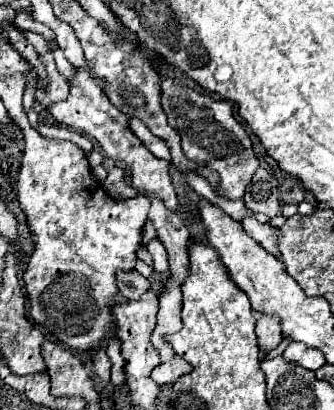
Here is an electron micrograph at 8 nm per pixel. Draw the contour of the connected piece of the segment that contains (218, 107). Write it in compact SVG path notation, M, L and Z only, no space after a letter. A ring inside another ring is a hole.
M161 74L161 80L163 112L167 114L169 126L177 128L179 132L185 156L197 164L207 160L205 166L219 174L219 186L215 188L217 196L227 200L241 200L245 186L259 168L259 160L255 158L249 134L233 116L233 106L225 100L213 100L201 94L201 90L197 90L195 86L191 86L191 82L183 78Z

